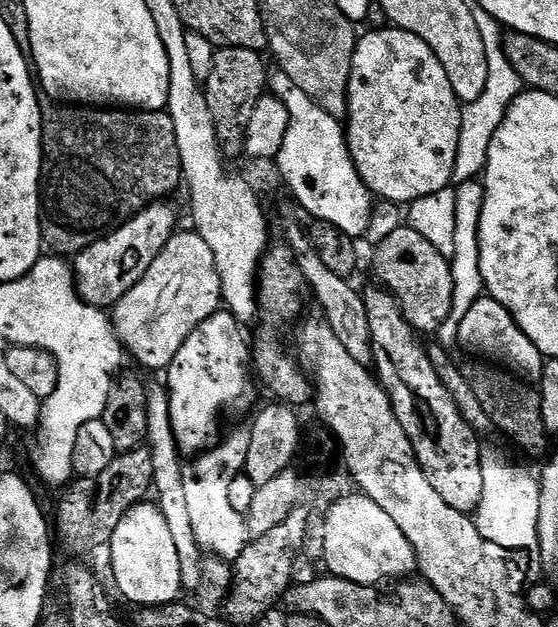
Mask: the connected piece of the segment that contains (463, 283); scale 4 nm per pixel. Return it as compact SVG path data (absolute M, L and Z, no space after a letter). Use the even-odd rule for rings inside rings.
M473 179L458 185L455 188L455 197L457 198L457 247L453 249L453 259L450 260L453 270L453 310L449 318L445 318L445 322L439 327L437 333L438 343L444 346L454 345L458 341L461 318L469 314L473 302L477 302L485 292L481 278L481 250L479 249L479 227L481 210L485 202L485 190L478 179Z

